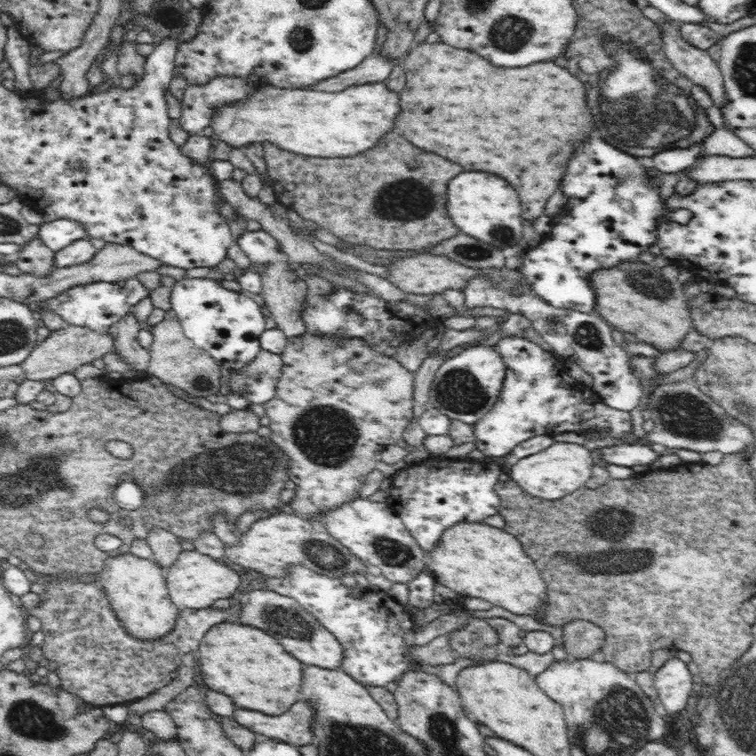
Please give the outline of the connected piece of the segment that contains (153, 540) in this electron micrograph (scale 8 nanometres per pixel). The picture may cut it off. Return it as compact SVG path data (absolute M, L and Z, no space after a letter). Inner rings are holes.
M152 528L148 533L147 542L151 548L151 560L164 570L175 564L182 552L177 537L167 529Z

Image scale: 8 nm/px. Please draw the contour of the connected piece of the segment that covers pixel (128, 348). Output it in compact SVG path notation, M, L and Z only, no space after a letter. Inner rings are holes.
M126 313L117 323L108 328L108 333L114 337L114 351L130 365L130 370L146 371L149 365L149 350L138 343L140 322L136 315Z

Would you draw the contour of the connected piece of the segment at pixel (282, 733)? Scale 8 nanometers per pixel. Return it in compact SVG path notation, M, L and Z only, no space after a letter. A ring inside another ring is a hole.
M306 702L294 704L284 718L236 708L233 719L259 737L282 741L296 747L313 744L313 712Z

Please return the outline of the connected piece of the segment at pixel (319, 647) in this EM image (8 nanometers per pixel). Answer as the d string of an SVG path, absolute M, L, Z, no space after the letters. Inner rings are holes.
M247 590L248 600L240 602L239 623L254 626L264 632L270 632L294 658L298 658L305 665L319 666L320 668L341 668L344 652L334 635L325 626L314 618L302 605L293 598L282 596L271 590Z

